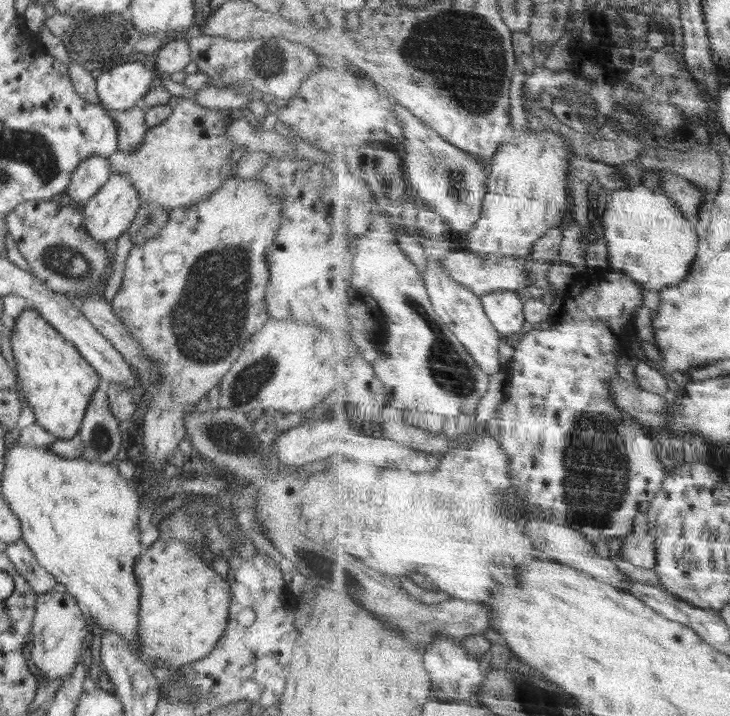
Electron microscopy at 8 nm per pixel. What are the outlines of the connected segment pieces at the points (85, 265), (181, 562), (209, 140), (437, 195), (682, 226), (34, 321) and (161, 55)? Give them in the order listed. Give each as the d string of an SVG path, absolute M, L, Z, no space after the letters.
M58 199L32 200L17 204L3 216L12 240L26 259L31 272L57 293L75 292L80 296L96 293L98 284L105 286L111 257L104 245L88 233L81 207L60 205Z
M158 539L149 547L144 547L135 562L134 574L140 587L140 606L137 639L145 658L163 660L165 664L180 668L186 664L204 659L216 646L217 640L228 626L231 594L229 582L222 579L212 565L202 561L202 552L193 552L181 540Z
M173 96L170 100L171 113L168 118L154 127L147 127L144 140L132 154L124 154L120 149L114 152L110 161L111 172L125 174L132 186L138 191L140 202L151 202L166 209L186 207L190 208L195 202L207 199L230 176L235 174L235 165L229 163L234 150L232 143L225 135L228 120L222 119L220 109L204 108L196 104L193 99Z
M384 91L384 95L390 97L392 101L396 101L395 104L395 113L399 116L401 123L403 124L404 134L405 134L405 144L403 145L403 149L405 150L405 154L403 156L404 160L404 171L406 172L406 178L408 179L408 183L410 184L410 189L417 193L417 197L421 199L425 206L430 209L435 209L436 212L440 213L449 223L451 229L459 231L459 232L470 232L475 226L476 223L482 218L484 212L484 203L485 198L488 192L488 179L491 174L491 166L488 166L482 162L482 160L478 160L476 156L472 156L469 152L463 151L459 146L452 144L445 136L442 136L440 131L437 131L432 125L429 125L427 122L424 122L413 110L410 110L407 106L404 106L402 103L398 102L398 100L392 98L390 94Z
M645 184L613 190L611 204L600 218L609 250L609 266L620 268L644 288L661 291L692 274L700 246L696 223L664 191Z
M32 308L17 316L11 332L11 349L17 365L19 393L34 412L36 423L57 439L78 436L88 403L96 388L104 384L96 370Z
M180 37L164 44L164 46L157 50L153 59L158 64L161 74L165 76L184 70L190 60L188 39Z

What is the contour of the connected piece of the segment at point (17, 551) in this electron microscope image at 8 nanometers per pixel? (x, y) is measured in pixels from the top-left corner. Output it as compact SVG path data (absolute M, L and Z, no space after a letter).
M17 540L6 545L5 553L16 570L29 582L35 594L52 591L57 580L36 560L30 547L23 541Z

